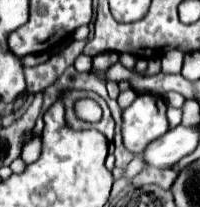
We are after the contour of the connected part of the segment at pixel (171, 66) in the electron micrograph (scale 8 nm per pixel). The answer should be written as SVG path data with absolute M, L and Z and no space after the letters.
M179 50L166 51L161 56L161 64L163 64L163 73L180 73L181 64L183 64L183 52L179 52Z

